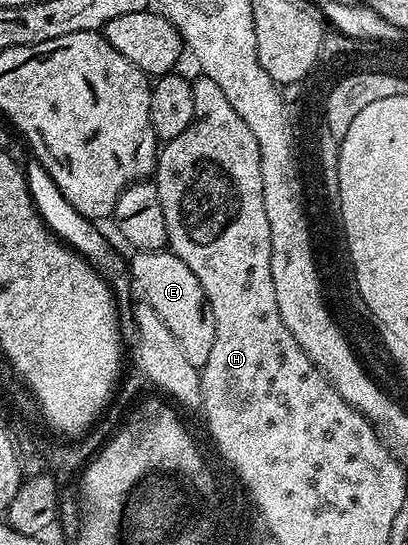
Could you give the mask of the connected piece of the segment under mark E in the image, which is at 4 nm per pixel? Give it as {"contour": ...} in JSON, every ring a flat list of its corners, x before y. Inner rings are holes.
{"contour":[[169,249,135,250,133,254,128,259,133,286,142,290,141,298,152,305,160,321,168,325,172,337,176,337,180,350,188,356,191,365,200,369,212,354,212,341,216,341,216,321,204,289,200,281,196,281,196,273,192,273,192,269,188,269,188,265,184,265,184,261,180,261,180,257,176,257]]}

